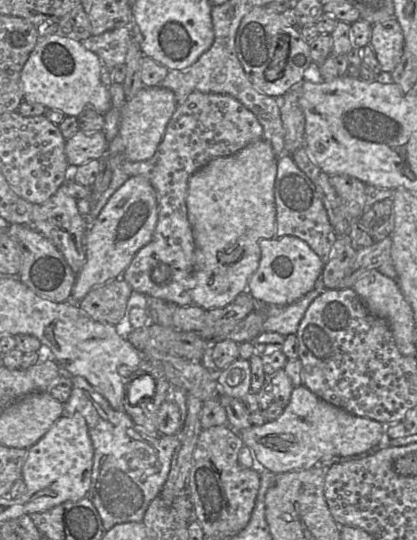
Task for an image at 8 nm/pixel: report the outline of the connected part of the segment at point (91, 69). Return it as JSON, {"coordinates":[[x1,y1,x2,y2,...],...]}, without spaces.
{"coordinates":[[62,33,40,37,22,71,23,101,42,104,66,116,79,117,85,111,108,112,111,97,100,80,103,63,85,42]]}

